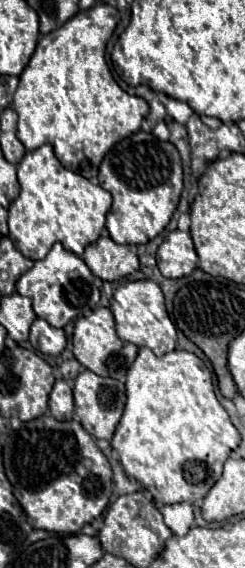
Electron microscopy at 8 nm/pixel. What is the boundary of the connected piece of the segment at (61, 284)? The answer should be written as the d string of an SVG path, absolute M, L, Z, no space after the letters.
M59 242L53 244L43 260L37 260L31 270L27 270L17 280L17 292L33 300L33 310L39 318L45 318L51 326L63 328L77 316L87 316L97 308L101 280L87 268L87 264L73 252L67 252Z

